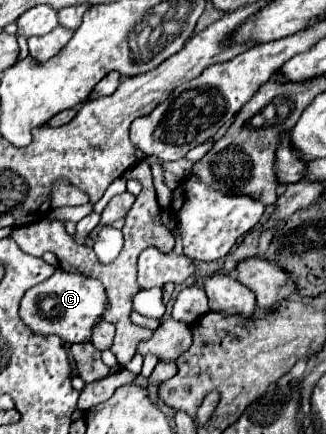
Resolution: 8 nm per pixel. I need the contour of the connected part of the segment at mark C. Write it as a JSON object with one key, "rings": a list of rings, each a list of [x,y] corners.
{"rings":[[[57,267],[49,279],[31,287],[25,293],[19,315],[25,321],[25,325],[29,325],[35,333],[59,335],[65,343],[81,343],[91,341],[93,325],[97,325],[107,307],[109,299],[101,281],[85,277],[81,273],[69,273]]]}

